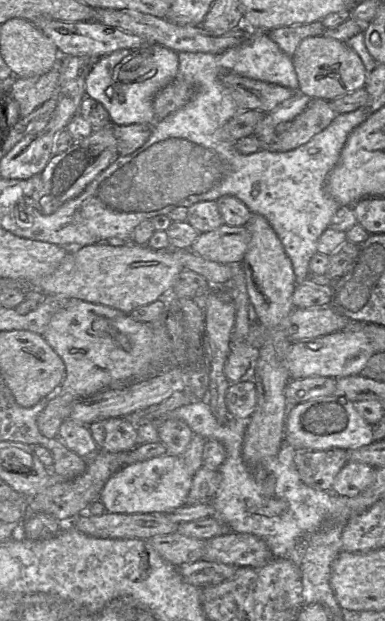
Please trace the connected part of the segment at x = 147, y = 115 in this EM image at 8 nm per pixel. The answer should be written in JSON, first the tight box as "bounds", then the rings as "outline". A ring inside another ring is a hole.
{"bounds":[85,43,178,126],"outline":[[[149,43],[137,50],[117,50],[94,60],[85,79],[85,94],[102,104],[114,125],[153,126],[153,99],[162,88],[176,78],[178,65],[178,53],[157,43]]]}

